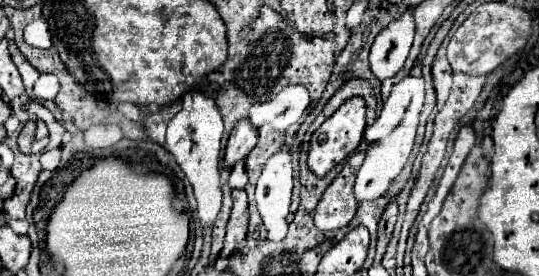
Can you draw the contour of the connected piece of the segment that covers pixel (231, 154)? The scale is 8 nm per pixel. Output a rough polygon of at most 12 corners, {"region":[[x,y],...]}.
{"region":[[247,119],[229,135],[223,165],[253,151],[257,131]]}

